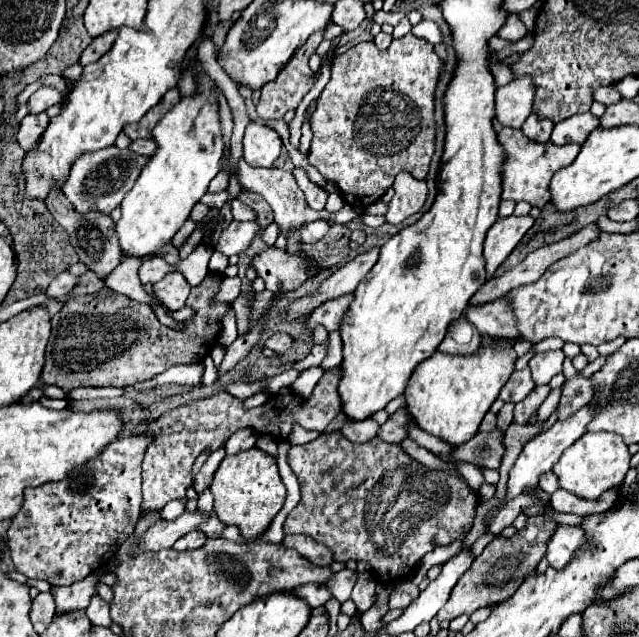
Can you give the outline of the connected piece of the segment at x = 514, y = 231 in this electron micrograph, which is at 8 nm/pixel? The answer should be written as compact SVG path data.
M507 217L499 219L489 231L483 247L483 257L485 257L485 269L487 275L491 277L495 269L509 257L509 253L517 247L521 237L531 229L533 217Z

